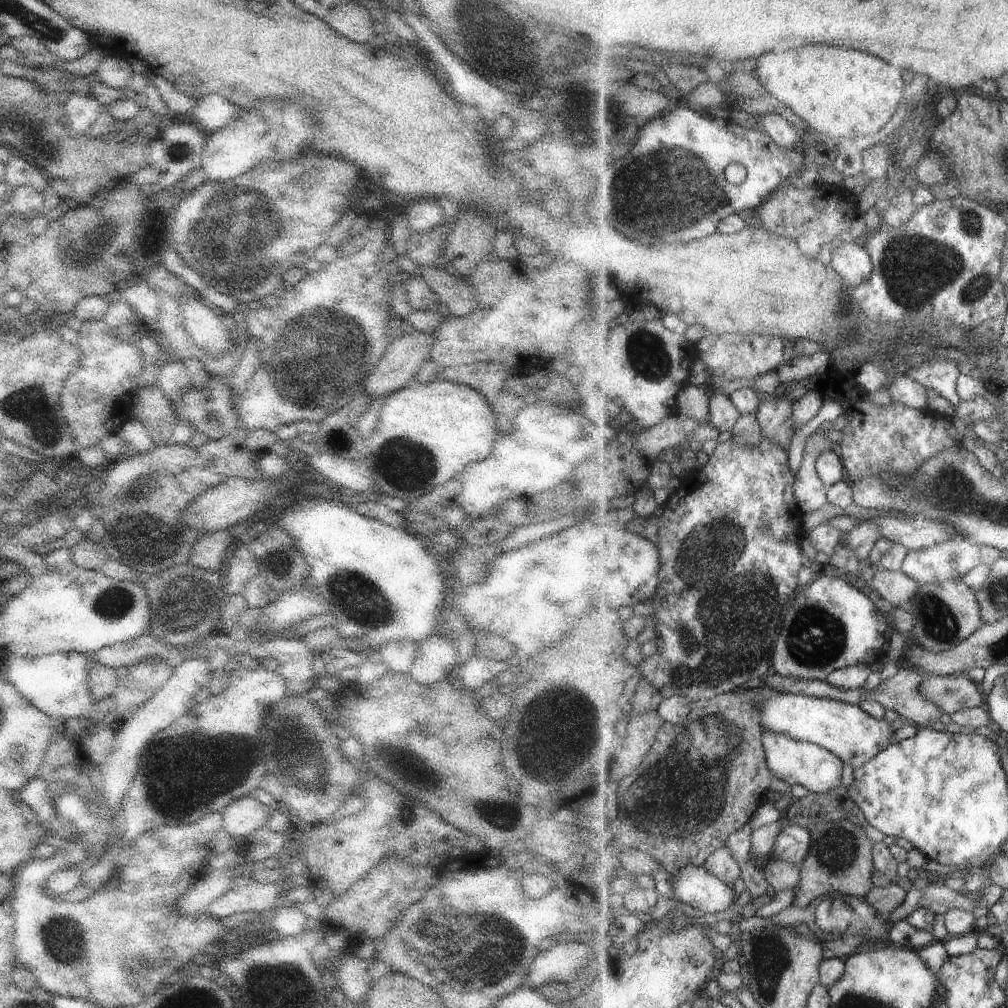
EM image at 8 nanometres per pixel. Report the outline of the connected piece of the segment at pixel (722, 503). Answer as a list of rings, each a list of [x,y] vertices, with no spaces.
[[[732,439],[728,442],[722,442],[711,455],[706,466],[699,470],[693,470],[691,476],[683,479],[682,487],[678,488],[678,491],[663,507],[664,513],[658,518],[651,516],[647,520],[642,535],[660,549],[661,561],[663,562],[663,569],[659,572],[662,579],[659,592],[653,598],[656,607],[653,616],[656,620],[656,628],[658,628],[657,644],[660,646],[660,650],[650,658],[646,657],[646,660],[644,657],[641,672],[644,672],[643,676],[656,685],[664,698],[682,695],[691,698],[692,701],[704,698],[711,700],[724,692],[734,693],[734,690],[746,688],[744,686],[746,682],[748,685],[757,684],[770,672],[784,615],[801,589],[798,585],[800,584],[798,576],[804,568],[804,557],[802,557],[804,552],[802,552],[801,543],[804,538],[808,537],[802,520],[805,514],[800,509],[795,496],[795,485],[798,479],[792,474],[789,462],[789,450],[777,446],[775,443],[766,441],[756,447],[743,448],[735,444]]]

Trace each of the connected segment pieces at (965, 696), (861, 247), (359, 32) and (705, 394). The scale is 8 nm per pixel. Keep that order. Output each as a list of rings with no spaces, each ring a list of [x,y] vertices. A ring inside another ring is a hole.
[[[930,675],[921,685],[922,695],[952,716],[969,707],[983,707],[986,696],[981,684],[965,675]]]
[[[864,241],[838,242],[832,264],[848,289],[868,282],[874,274],[874,261]]]
[[[338,1],[326,9],[323,18],[332,30],[358,43],[367,43],[374,38],[374,18],[368,9],[356,2]]]
[[[689,385],[678,396],[679,412],[689,415],[700,424],[708,423],[713,391],[704,385]]]

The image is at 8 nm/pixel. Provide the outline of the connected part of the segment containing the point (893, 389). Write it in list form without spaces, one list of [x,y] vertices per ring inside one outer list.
[[[907,373],[894,376],[894,382],[889,388],[892,400],[915,409],[928,409],[930,398],[928,388]]]

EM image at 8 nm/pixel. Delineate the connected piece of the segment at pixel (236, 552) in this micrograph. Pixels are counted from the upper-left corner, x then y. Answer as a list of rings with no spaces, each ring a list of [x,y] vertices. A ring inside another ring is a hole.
[[[236,543],[223,570],[224,591],[242,595],[248,582],[259,574],[257,561],[248,545]]]

